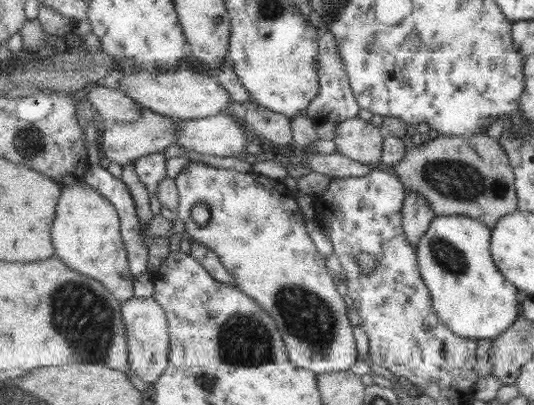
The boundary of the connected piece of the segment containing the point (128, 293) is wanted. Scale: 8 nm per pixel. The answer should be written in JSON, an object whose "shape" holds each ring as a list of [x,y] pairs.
{"shape":[[[85,182],[62,187],[58,217],[54,222],[52,239],[57,254],[80,274],[93,278],[107,287],[121,302],[133,298],[133,282],[129,254],[122,238],[122,223],[110,199]]]}

